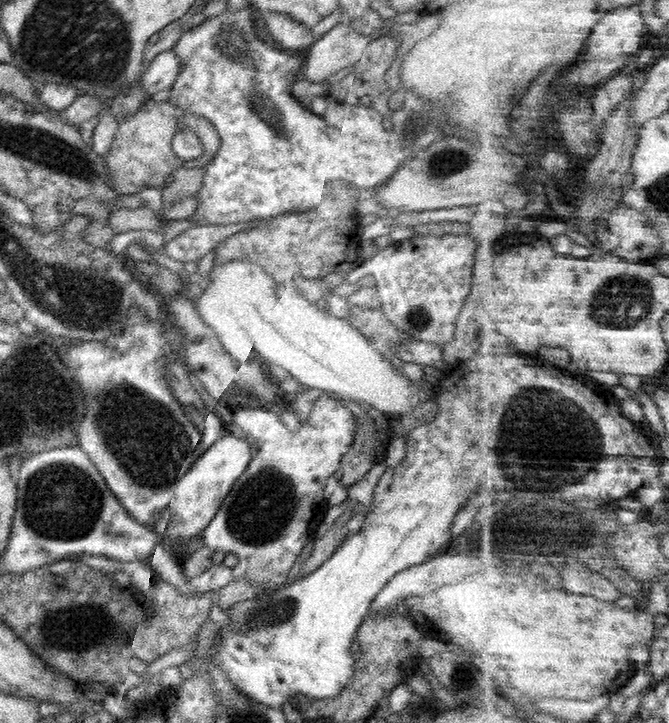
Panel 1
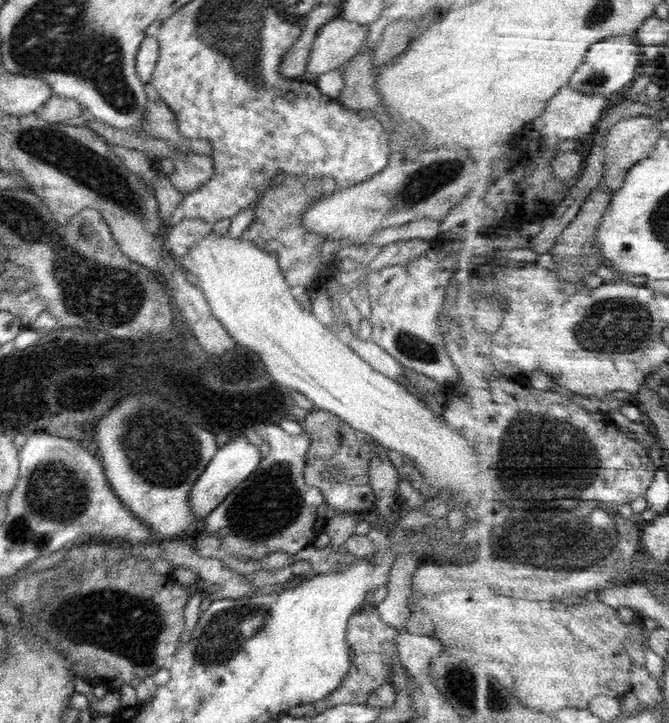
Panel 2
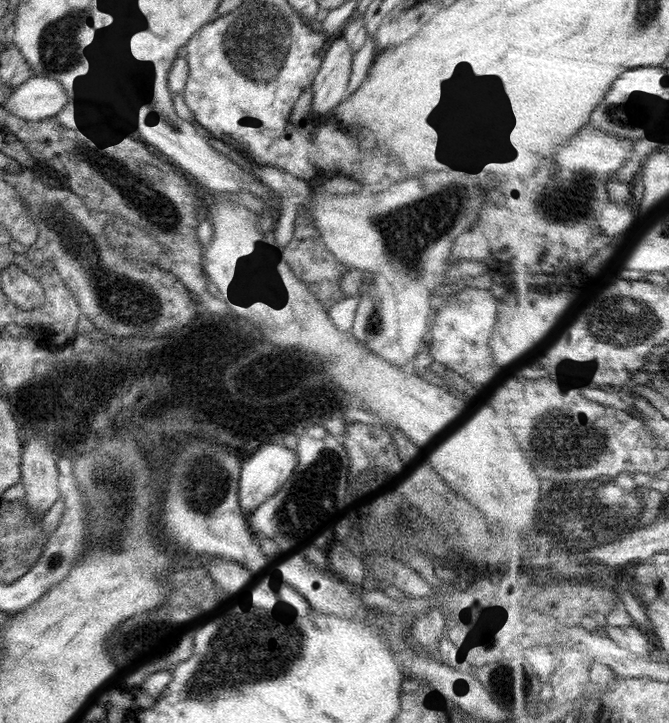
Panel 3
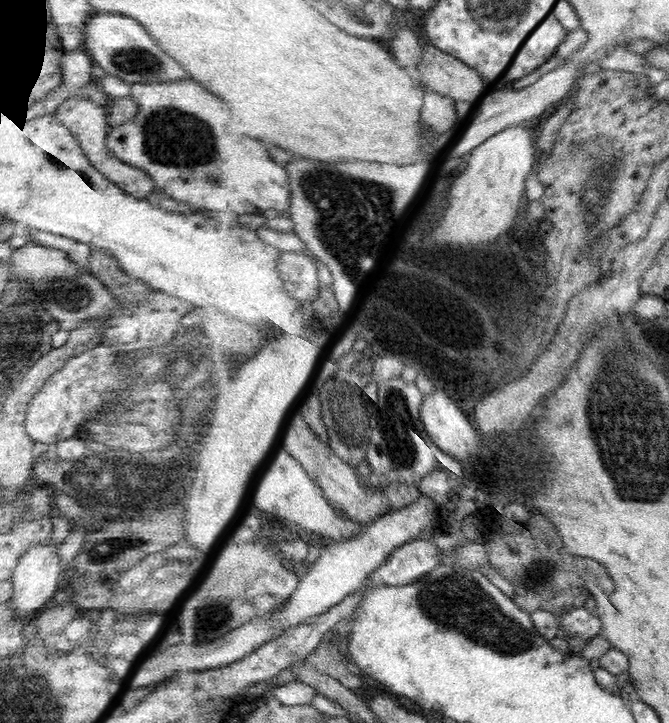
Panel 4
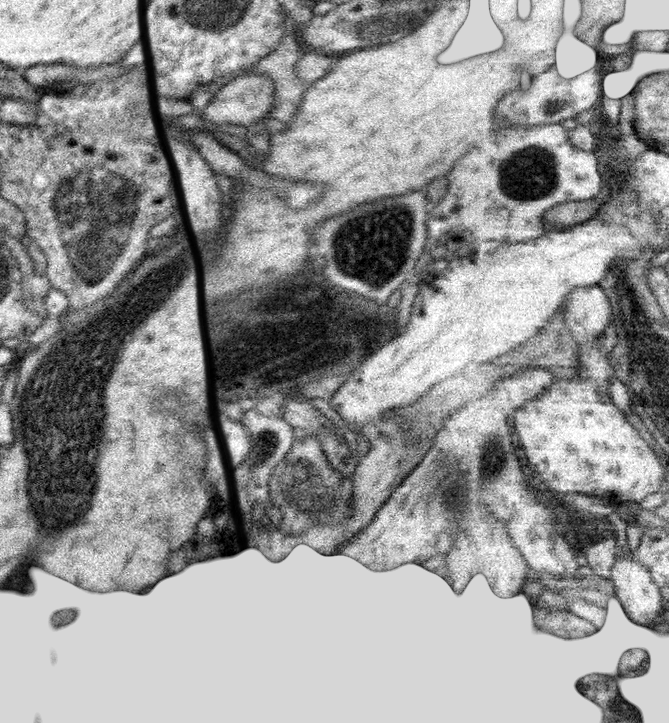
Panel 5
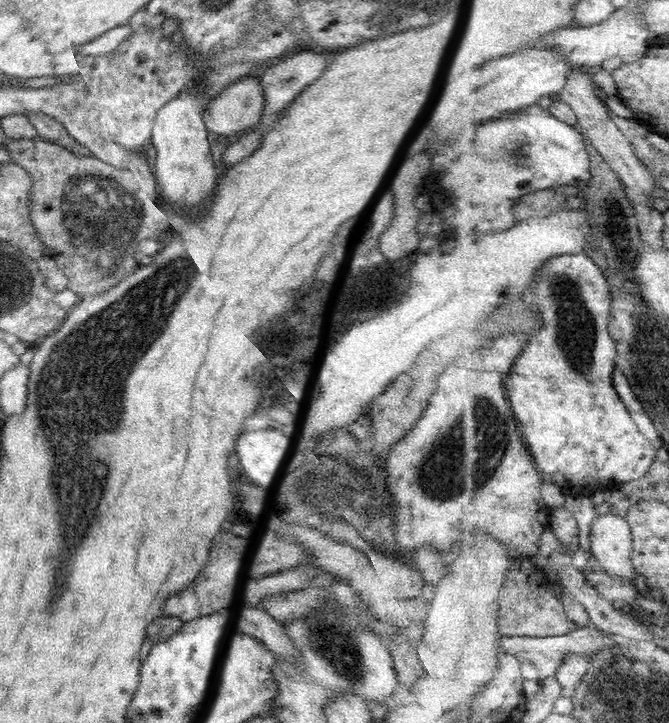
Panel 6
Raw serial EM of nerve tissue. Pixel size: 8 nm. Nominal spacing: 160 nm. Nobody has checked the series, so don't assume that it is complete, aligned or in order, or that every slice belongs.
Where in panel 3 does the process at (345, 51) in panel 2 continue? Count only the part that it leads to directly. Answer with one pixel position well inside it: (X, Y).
(329, 85)

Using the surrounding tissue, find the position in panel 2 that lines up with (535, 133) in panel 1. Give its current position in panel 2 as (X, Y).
(532, 149)

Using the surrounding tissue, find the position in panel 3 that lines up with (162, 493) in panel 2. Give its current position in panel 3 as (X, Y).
(199, 514)

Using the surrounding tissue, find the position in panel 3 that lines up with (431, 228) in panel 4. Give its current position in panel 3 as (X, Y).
(296, 296)

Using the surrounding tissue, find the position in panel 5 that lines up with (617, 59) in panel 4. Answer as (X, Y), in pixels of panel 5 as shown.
(99, 102)

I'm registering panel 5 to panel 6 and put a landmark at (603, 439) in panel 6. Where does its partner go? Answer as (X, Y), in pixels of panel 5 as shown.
(618, 458)

